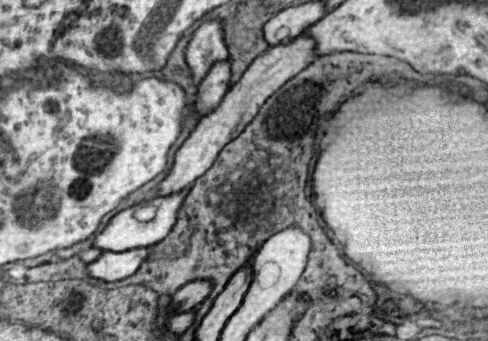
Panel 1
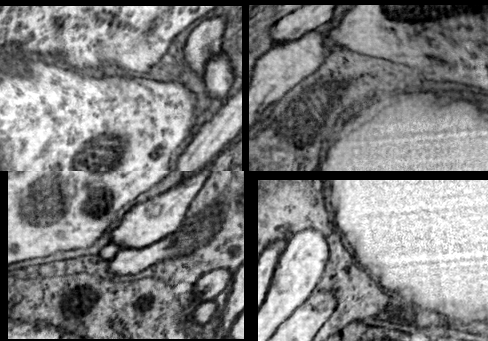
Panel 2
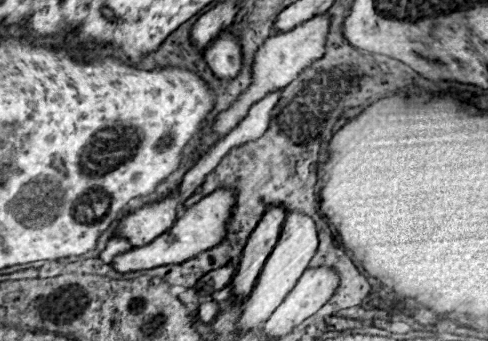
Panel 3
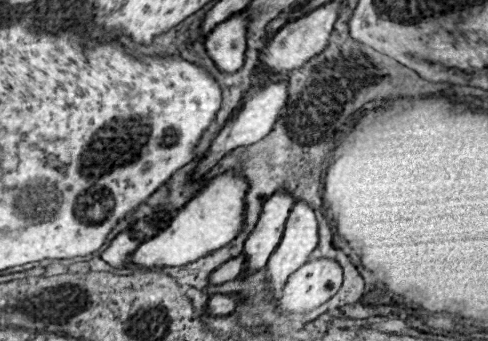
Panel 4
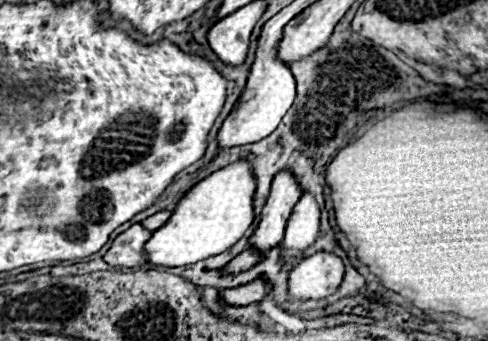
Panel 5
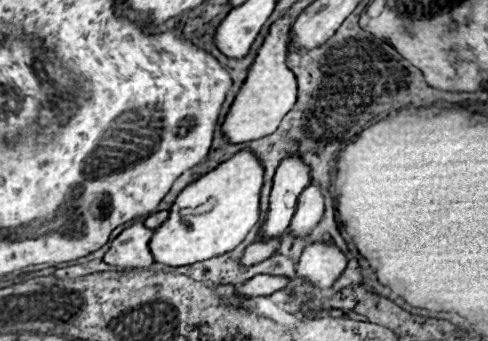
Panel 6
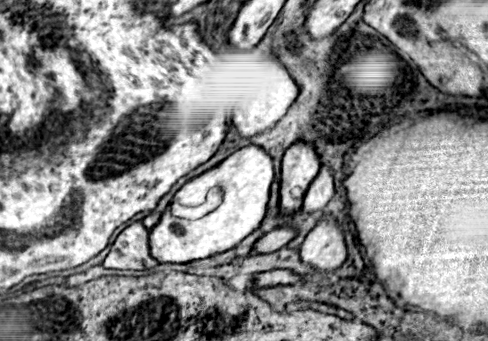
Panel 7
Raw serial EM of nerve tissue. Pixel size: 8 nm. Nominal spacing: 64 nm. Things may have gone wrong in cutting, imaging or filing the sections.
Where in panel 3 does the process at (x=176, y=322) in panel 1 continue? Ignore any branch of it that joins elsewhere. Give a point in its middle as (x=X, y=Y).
(x=207, y=312)

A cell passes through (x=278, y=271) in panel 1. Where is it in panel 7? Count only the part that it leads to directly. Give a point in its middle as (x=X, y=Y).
(x=322, y=192)

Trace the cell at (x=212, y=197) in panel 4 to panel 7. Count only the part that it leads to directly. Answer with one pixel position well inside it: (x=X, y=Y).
(x=247, y=173)

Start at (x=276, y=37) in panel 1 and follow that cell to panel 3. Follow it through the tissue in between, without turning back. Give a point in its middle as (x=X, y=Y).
(x=318, y=3)

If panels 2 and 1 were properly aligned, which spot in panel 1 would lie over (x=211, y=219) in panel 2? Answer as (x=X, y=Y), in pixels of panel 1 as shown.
(x=203, y=222)

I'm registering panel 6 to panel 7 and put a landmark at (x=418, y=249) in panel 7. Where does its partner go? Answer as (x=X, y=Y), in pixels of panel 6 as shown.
(x=417, y=253)

